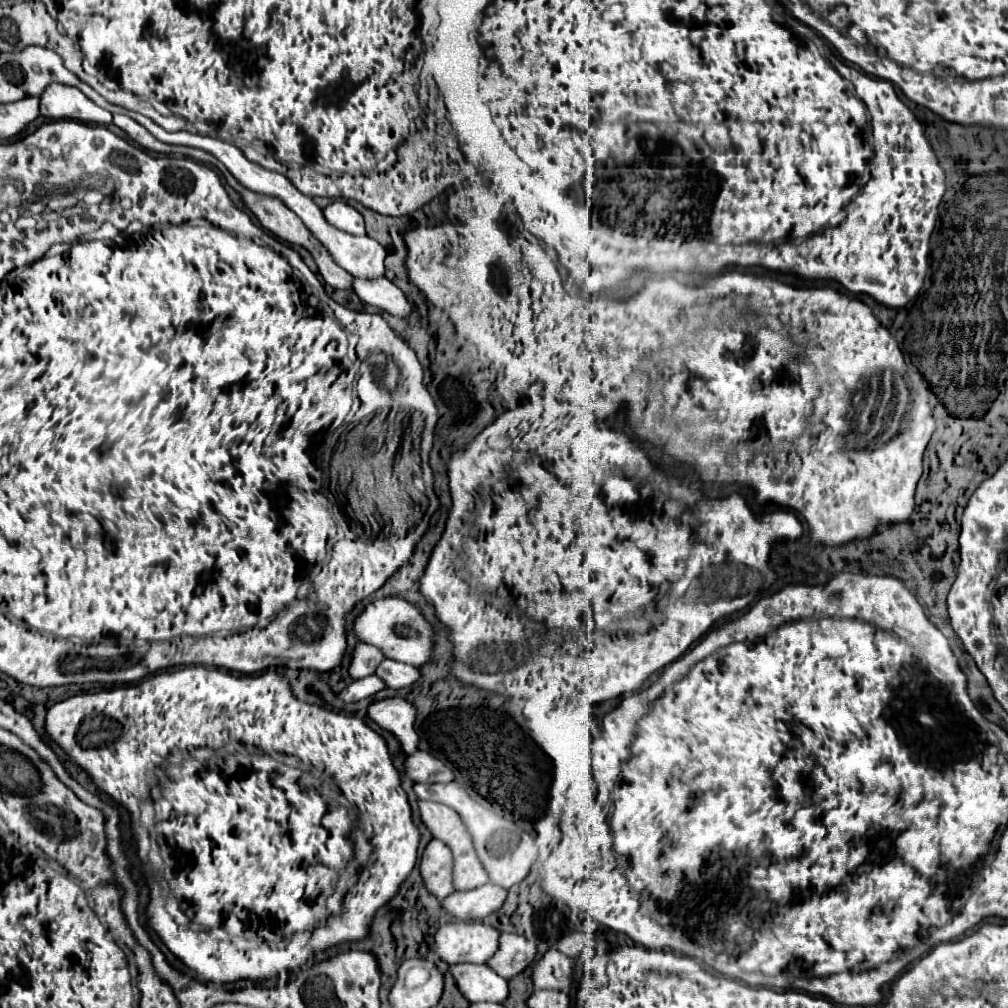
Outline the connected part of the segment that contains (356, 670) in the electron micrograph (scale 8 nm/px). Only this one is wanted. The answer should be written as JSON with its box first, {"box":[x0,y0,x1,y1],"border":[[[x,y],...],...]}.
{"box":[349,643,385,679],"border":[[[359,643],[357,649],[355,649],[355,657],[351,661],[349,673],[351,673],[353,679],[363,679],[367,675],[373,675],[383,659],[385,659],[385,655],[383,655],[383,651],[379,647]]]}

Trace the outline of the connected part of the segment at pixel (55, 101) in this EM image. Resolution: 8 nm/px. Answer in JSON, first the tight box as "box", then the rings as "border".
{"box":[41,85,111,125],"border":[[[51,85],[47,93],[41,97],[41,115],[47,119],[73,119],[81,123],[97,123],[97,125],[109,125],[111,113],[97,107],[91,99],[87,99],[79,89],[71,89],[69,85]]]}

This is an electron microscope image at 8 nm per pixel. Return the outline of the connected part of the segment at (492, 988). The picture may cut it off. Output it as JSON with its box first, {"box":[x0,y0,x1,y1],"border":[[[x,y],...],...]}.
{"box":[451,963,509,1003],"border":[[[461,963],[461,965],[453,965],[451,973],[453,973],[459,989],[463,989],[463,995],[471,1003],[479,1003],[479,1001],[503,1003],[509,995],[507,981],[503,977],[499,977],[487,965]]]}

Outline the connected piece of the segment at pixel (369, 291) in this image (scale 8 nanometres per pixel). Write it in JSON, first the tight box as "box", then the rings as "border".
{"box":[353,277,413,319],"border":[[[381,277],[379,281],[359,281],[359,279],[355,279],[353,281],[353,291],[367,305],[373,305],[381,311],[387,311],[393,317],[409,319],[411,313],[413,313],[413,307],[407,301],[407,297],[403,295],[403,291],[399,287],[395,287],[385,277]]]}

